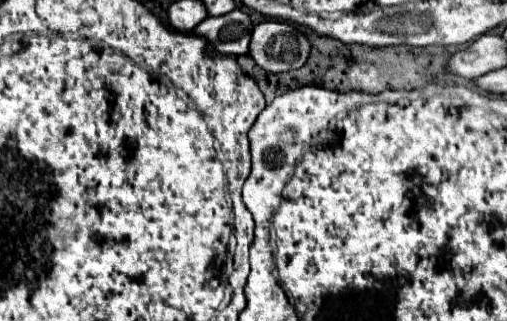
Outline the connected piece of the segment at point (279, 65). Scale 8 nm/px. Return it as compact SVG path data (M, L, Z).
M262 21L252 31L248 55L268 73L300 69L308 53L308 39L290 23Z

